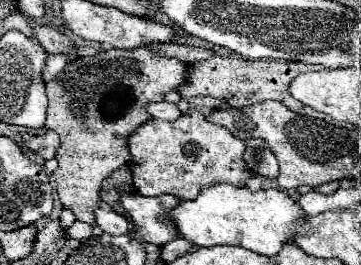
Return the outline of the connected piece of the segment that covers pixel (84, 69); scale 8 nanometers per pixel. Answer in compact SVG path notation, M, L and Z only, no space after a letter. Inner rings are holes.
M136 47L136 49L108 49L100 51L96 55L78 57L74 61L66 63L66 69L60 77L46 83L46 95L48 95L48 115L46 115L46 129L56 131L60 135L60 147L56 151L58 169L52 173L58 199L64 205L64 209L70 209L78 221L84 221L88 225L94 223L94 205L100 203L100 183L110 175L110 171L126 165L130 161L130 153L126 149L126 141L134 129L138 129L140 123L146 123L150 117L146 117L144 105L162 101L164 93L174 91L180 81L186 81L188 65L170 59L170 57L158 57L150 49Z

